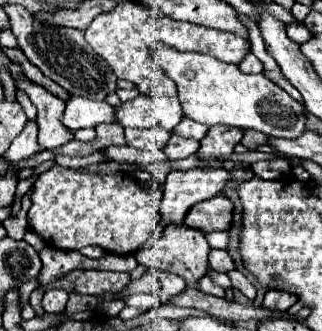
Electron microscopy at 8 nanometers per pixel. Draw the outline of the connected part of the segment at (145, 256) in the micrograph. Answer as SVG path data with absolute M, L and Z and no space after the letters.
M179 224L179 226L167 226L163 230L163 234L159 236L159 240L151 248L135 252L135 258L139 264L145 264L149 272L167 270L167 272L181 276L189 286L195 286L209 272L207 254L209 254L209 244L207 244L205 236L199 230L191 230L189 226Z

